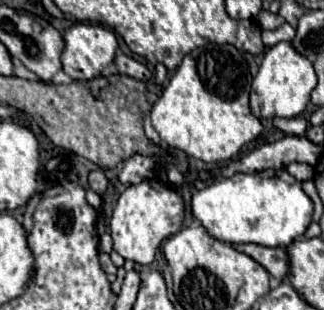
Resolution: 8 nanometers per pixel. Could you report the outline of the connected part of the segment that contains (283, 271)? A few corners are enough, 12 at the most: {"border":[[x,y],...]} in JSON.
{"border":[[255,243],[233,245],[253,257],[275,279],[289,275],[285,249],[271,249]]}

